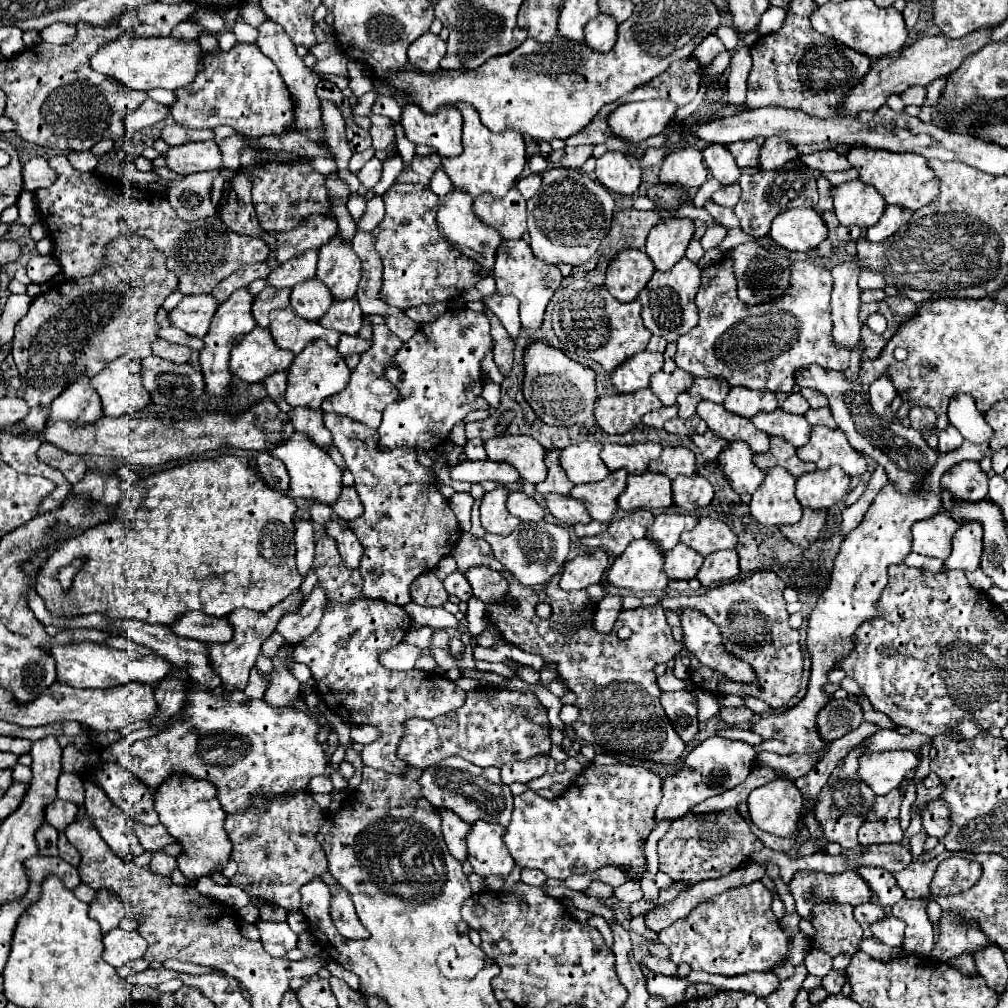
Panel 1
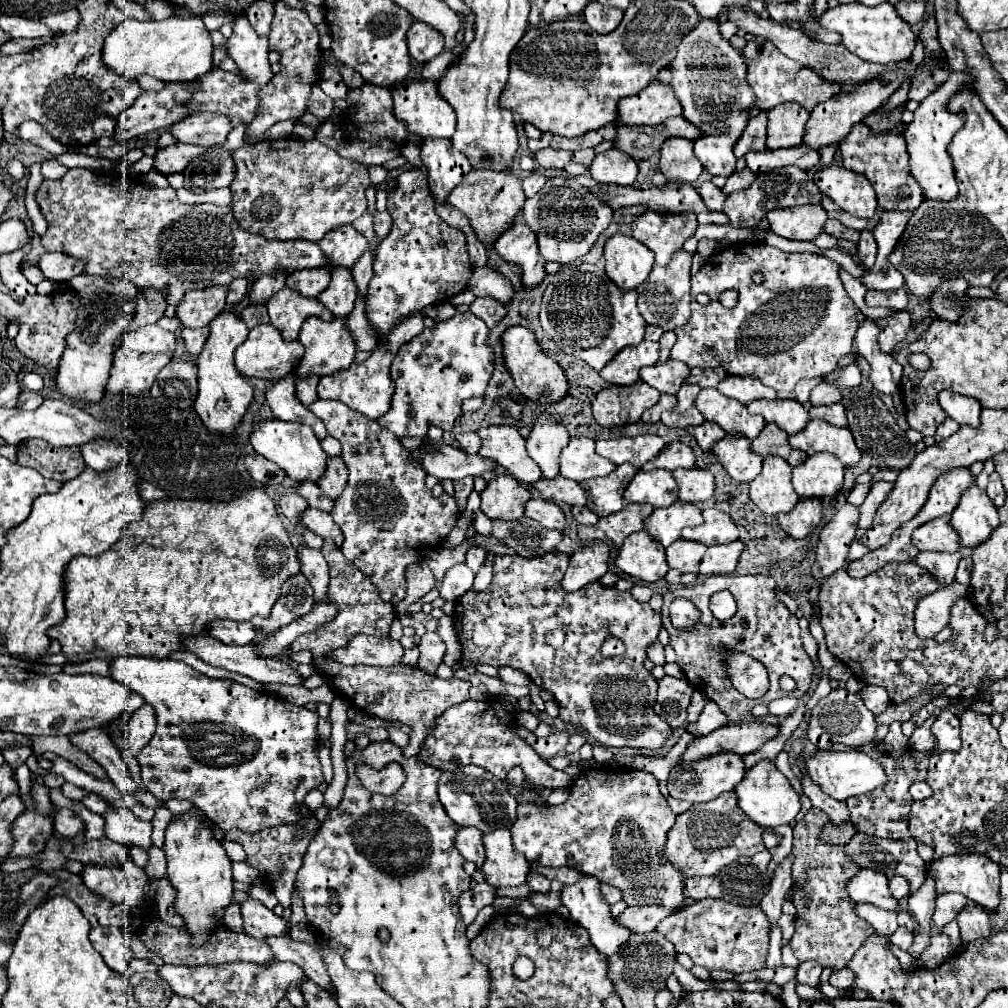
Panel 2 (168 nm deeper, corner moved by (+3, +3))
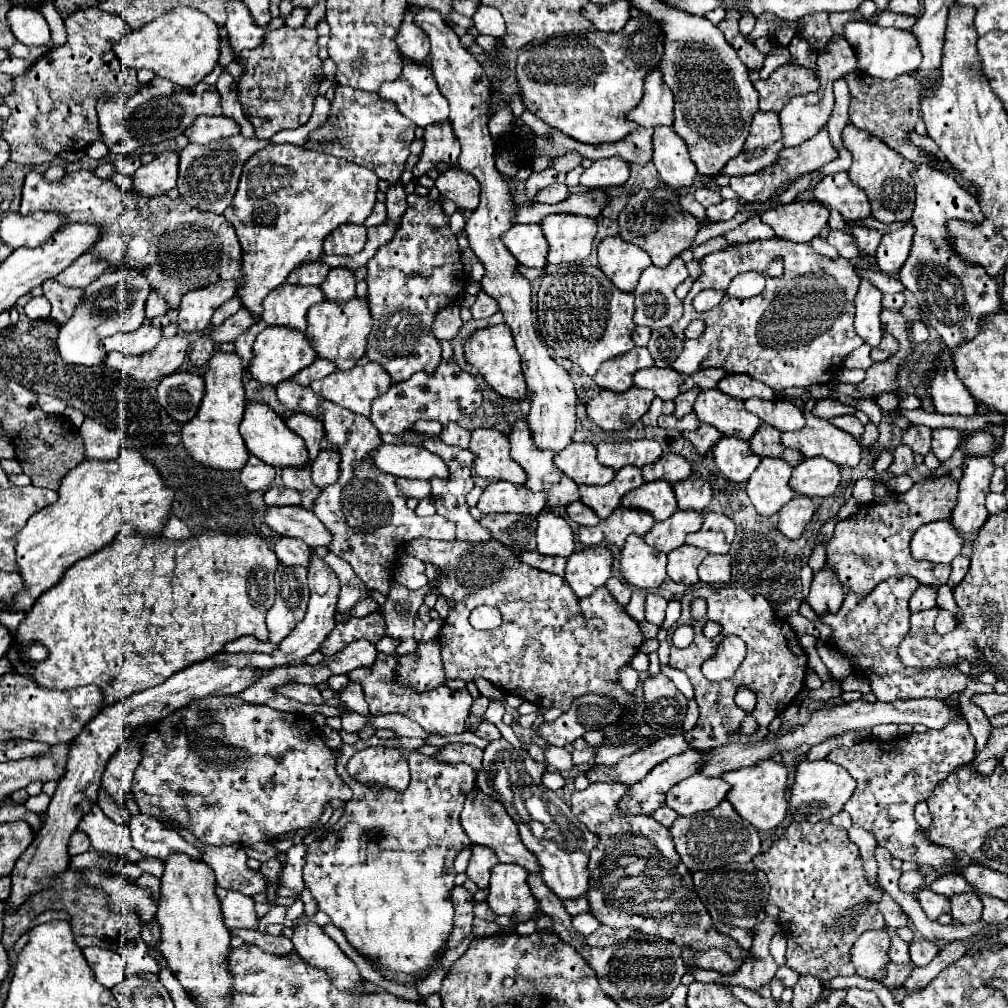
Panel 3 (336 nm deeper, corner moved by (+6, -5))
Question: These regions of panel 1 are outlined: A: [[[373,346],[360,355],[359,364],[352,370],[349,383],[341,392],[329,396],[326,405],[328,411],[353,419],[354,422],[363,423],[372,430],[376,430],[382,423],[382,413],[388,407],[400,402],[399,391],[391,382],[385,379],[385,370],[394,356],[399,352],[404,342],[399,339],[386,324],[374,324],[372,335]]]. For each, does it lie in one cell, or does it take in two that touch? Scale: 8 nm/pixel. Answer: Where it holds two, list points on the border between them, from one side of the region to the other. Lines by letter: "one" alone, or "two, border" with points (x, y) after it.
A: one

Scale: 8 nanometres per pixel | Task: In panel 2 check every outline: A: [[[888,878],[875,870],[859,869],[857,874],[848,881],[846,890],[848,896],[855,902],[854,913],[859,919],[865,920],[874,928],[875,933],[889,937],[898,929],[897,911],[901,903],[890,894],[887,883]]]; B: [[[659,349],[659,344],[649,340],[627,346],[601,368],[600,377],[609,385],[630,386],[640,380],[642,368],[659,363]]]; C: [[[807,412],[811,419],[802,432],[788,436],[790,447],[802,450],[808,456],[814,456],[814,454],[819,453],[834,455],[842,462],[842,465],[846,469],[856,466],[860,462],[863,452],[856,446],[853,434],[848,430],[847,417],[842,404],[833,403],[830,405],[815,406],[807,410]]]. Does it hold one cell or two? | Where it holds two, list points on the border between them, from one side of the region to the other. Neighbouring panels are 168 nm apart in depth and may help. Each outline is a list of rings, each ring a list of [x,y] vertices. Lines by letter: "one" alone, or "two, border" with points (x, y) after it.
A: two, border (855, 903), (868, 902), (884, 909), (896, 911)
B: one
C: two, border (811, 419), (818, 417), (834, 425), (846, 427)

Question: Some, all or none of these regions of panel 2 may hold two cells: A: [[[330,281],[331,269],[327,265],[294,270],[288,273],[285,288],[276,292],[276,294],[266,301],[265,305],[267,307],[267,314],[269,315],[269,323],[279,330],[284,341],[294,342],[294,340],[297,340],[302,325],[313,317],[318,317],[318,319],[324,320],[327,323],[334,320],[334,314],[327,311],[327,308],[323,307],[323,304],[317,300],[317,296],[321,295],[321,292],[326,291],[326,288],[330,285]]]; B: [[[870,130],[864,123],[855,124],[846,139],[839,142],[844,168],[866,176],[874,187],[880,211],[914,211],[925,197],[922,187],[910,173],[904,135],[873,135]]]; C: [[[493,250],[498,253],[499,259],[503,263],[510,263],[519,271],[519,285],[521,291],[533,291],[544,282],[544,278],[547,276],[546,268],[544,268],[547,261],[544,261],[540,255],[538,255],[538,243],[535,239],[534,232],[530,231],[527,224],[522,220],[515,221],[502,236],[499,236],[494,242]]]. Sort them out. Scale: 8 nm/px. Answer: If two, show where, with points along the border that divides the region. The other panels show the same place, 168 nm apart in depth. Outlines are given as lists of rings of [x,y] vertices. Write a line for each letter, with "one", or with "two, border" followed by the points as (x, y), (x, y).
A: two, border (285, 287), (289, 287), (307, 298), (316, 299)
B: one
C: one

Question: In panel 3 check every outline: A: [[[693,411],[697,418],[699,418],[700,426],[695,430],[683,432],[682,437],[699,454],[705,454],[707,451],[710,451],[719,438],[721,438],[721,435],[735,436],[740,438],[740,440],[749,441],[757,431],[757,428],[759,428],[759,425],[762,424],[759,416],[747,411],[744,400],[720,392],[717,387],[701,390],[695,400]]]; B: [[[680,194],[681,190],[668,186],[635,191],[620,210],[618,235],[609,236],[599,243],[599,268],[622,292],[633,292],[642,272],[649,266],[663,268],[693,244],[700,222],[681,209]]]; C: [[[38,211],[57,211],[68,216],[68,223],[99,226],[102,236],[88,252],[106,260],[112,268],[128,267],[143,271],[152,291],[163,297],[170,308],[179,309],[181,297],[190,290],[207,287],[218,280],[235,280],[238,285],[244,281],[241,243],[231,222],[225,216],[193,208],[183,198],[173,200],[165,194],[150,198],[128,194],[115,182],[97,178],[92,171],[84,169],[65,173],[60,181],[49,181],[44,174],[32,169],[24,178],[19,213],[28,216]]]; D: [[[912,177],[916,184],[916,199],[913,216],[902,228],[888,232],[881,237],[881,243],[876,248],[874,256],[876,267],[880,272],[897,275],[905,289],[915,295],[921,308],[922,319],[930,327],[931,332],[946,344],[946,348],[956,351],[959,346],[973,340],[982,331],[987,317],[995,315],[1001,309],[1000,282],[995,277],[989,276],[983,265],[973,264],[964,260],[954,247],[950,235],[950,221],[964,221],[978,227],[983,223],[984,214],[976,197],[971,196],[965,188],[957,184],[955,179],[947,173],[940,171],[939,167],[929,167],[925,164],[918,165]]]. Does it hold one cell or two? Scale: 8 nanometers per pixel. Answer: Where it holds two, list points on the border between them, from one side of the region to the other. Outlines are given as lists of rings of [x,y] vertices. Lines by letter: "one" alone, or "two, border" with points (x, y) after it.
A: two, border (700, 423), (710, 423), (722, 434)
B: two, border (617, 235), (626, 241), (638, 245), (650, 258), (652, 264)
C: one
D: two, border (911, 221), (914, 227), (914, 234), (908, 255), (897, 274)

